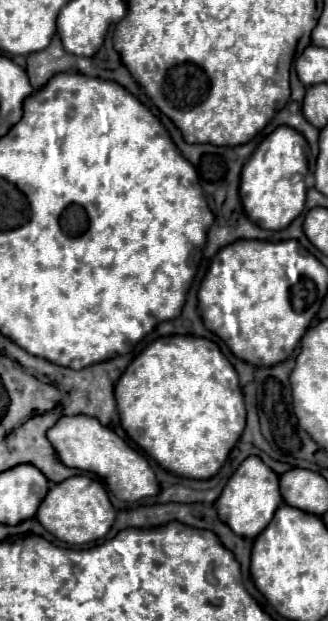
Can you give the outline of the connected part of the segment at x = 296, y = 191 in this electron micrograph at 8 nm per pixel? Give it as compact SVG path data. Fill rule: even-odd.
M278 127L264 139L242 167L240 199L246 215L262 229L284 229L302 211L306 201L304 175L308 173L308 143L292 127Z

